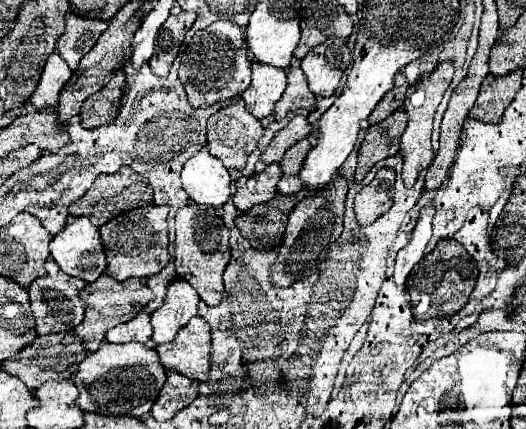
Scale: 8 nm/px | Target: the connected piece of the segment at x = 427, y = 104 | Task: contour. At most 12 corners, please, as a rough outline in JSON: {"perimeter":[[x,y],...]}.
{"perimeter":[[439,64],[407,90],[407,128],[399,148],[403,182],[411,188],[433,160],[433,114],[453,76]]}

